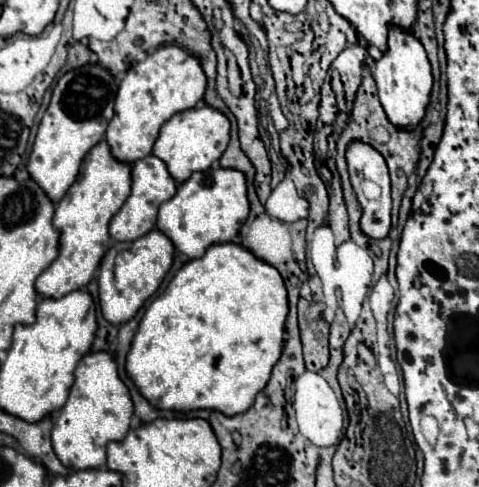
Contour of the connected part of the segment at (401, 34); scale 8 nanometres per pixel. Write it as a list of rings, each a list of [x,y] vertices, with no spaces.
[[[397,25],[389,27],[387,51],[383,51],[381,59],[375,61],[373,77],[377,83],[381,105],[389,121],[401,129],[415,127],[425,115],[425,107],[429,103],[431,85],[433,85],[431,65],[429,65],[429,59],[427,59],[427,53],[421,41],[407,29],[401,29]]]

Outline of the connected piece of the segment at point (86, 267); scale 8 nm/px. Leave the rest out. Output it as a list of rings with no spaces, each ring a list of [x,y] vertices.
[[[105,141],[97,143],[85,155],[75,183],[55,205],[53,227],[59,231],[59,255],[35,281],[35,291],[41,297],[59,299],[71,291],[83,289],[93,279],[101,257],[111,245],[109,221],[129,197],[129,171],[131,165],[117,161]]]

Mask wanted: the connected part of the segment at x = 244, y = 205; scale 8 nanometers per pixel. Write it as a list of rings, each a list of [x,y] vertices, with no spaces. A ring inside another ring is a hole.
[[[213,163],[207,171],[193,173],[177,187],[177,193],[161,203],[157,215],[157,229],[165,233],[173,247],[189,259],[199,259],[209,245],[231,243],[249,215],[245,175],[235,169],[223,169]]]

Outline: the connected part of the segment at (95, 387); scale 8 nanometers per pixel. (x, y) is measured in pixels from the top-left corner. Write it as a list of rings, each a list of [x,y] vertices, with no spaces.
[[[105,351],[87,353],[75,369],[75,383],[71,387],[69,399],[57,413],[51,431],[53,451],[57,453],[59,461],[69,469],[101,469],[105,467],[107,459],[107,443],[121,441],[127,435],[131,415],[133,401],[125,383],[117,375],[113,355]]]

